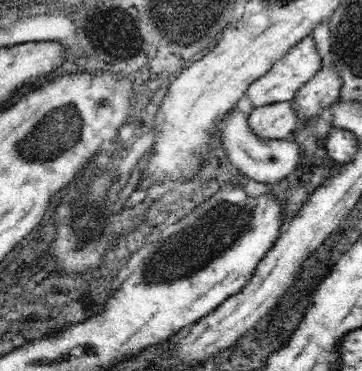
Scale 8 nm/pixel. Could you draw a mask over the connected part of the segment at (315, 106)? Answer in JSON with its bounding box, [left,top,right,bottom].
[293,22,342,118]

